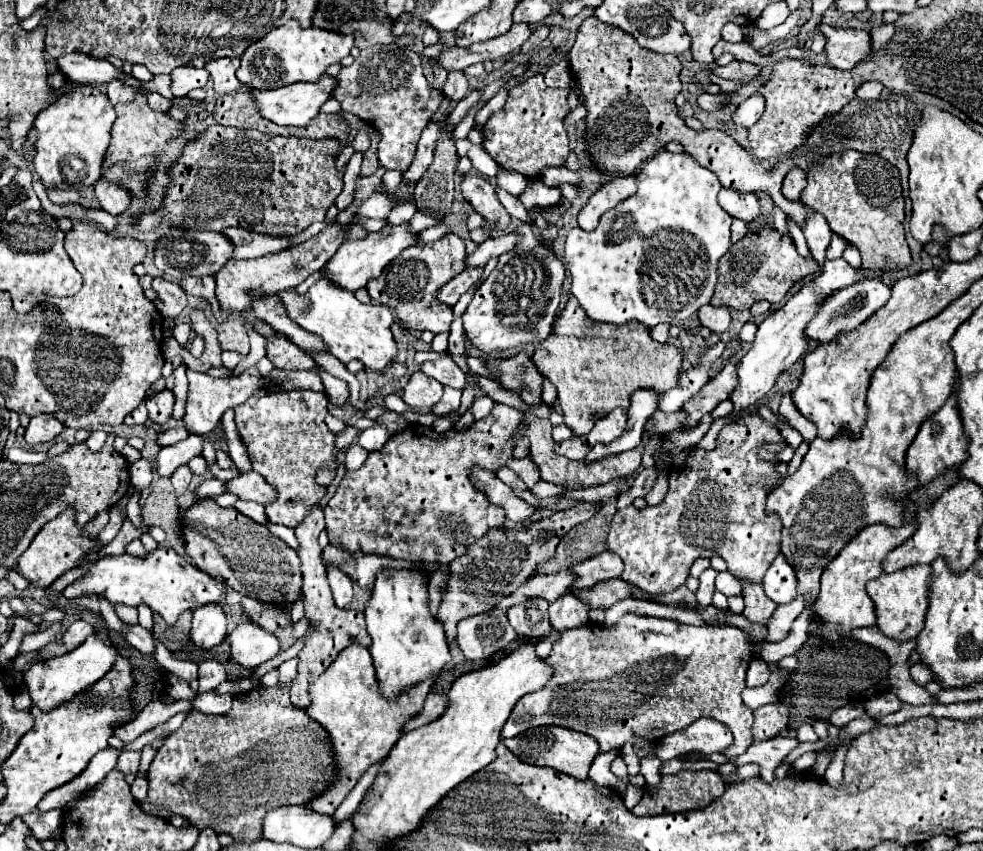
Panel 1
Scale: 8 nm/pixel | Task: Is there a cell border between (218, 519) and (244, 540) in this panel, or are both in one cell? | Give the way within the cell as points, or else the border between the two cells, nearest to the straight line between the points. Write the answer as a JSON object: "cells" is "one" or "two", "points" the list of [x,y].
{"cells":"one","points":[[231,533]]}

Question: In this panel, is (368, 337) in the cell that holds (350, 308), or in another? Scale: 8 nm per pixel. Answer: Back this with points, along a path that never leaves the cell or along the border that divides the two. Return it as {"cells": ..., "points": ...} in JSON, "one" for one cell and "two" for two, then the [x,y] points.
{"cells":"one","points":[[356,323]]}

